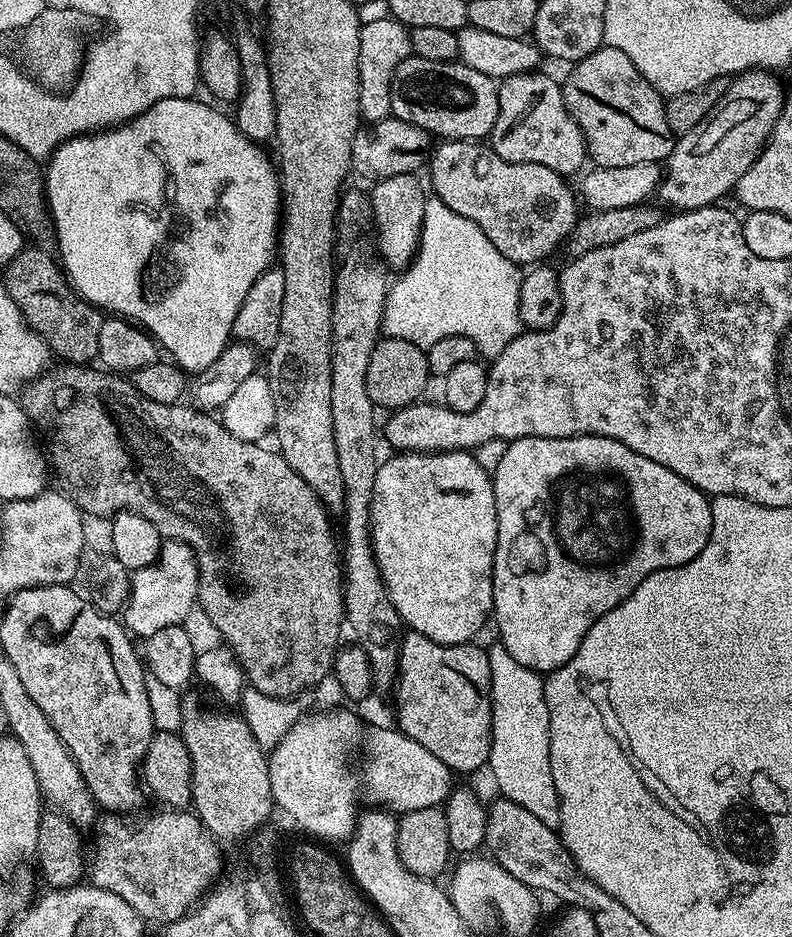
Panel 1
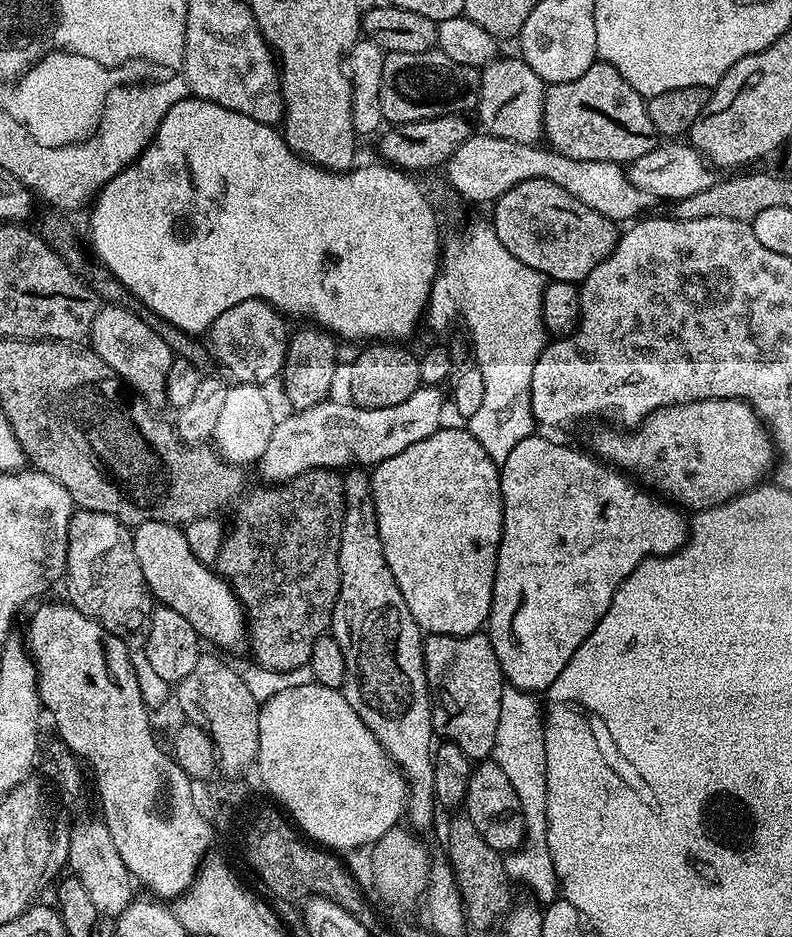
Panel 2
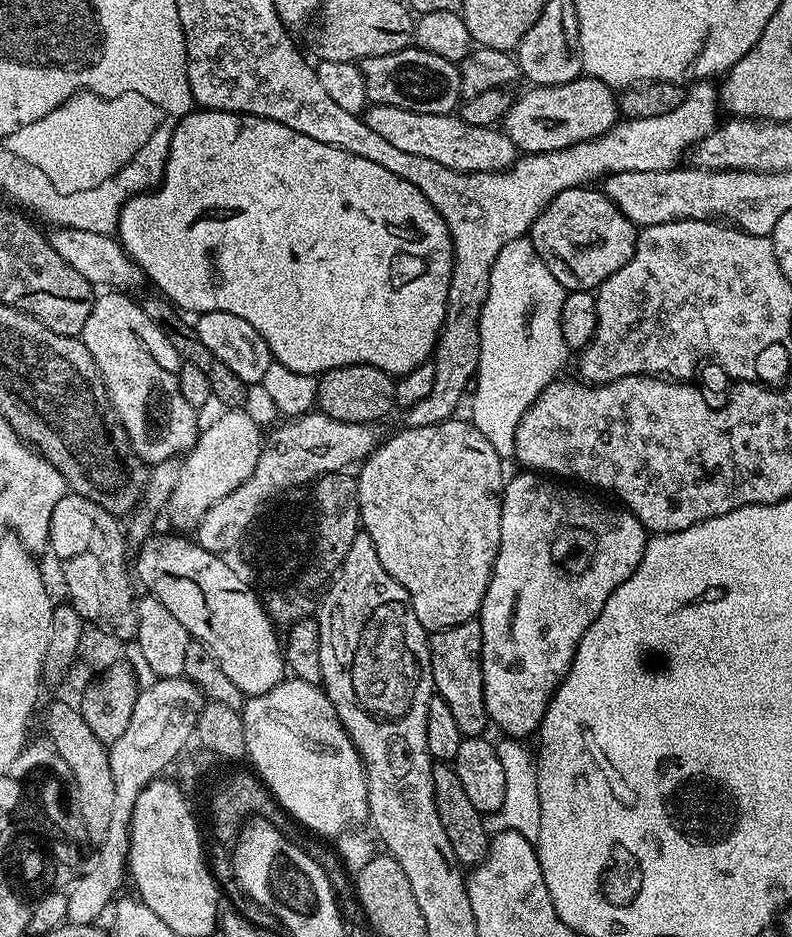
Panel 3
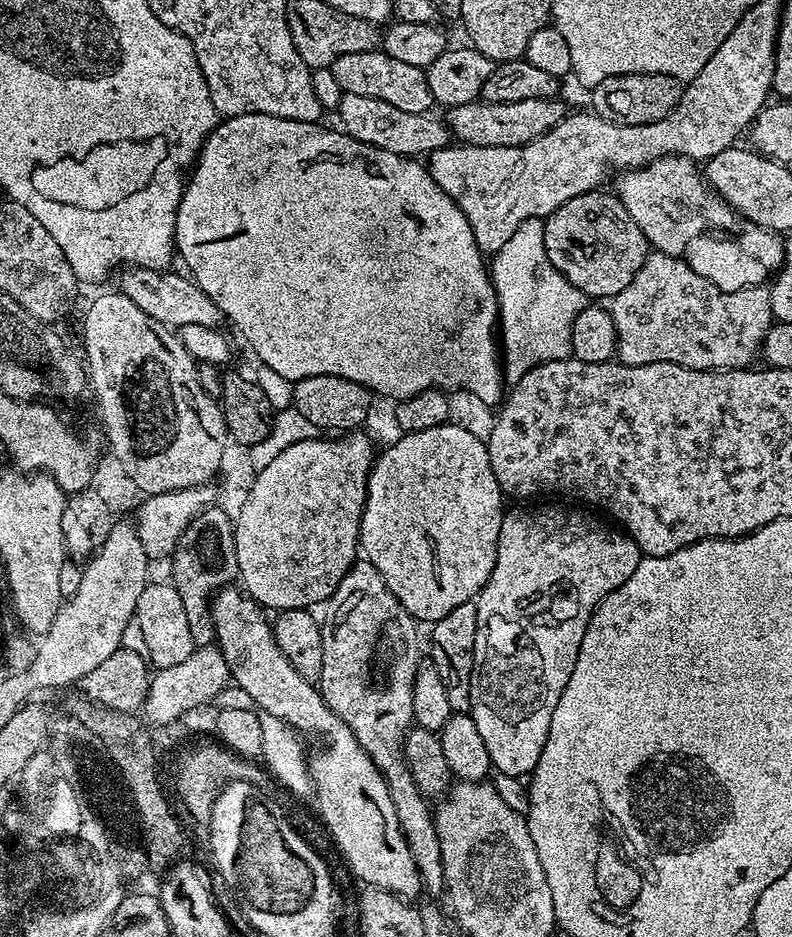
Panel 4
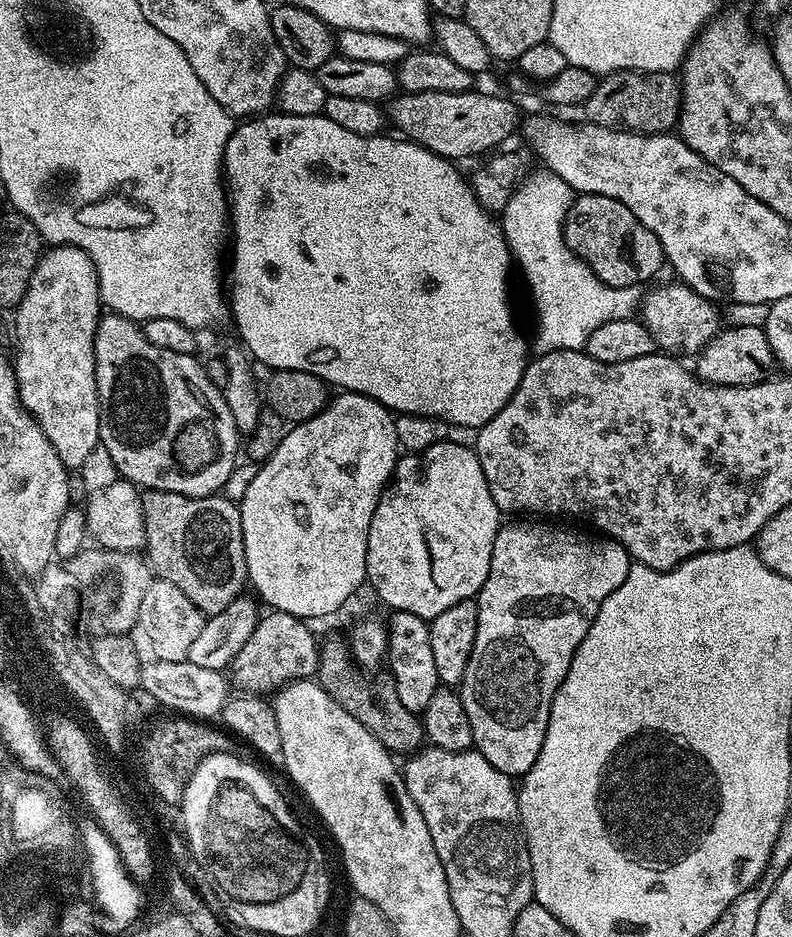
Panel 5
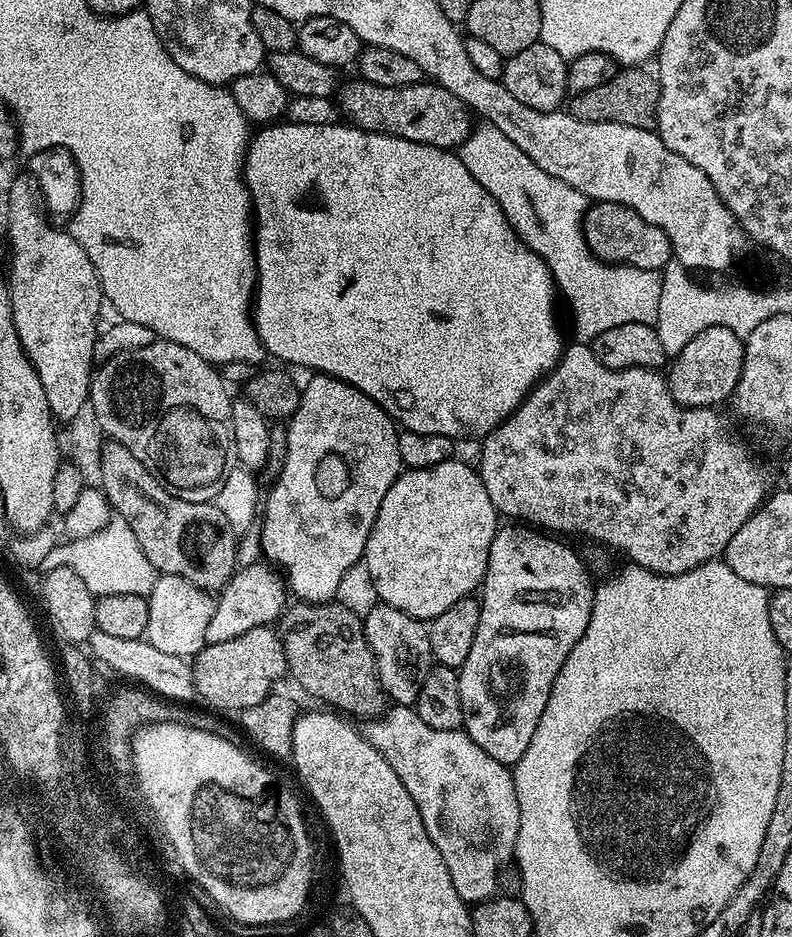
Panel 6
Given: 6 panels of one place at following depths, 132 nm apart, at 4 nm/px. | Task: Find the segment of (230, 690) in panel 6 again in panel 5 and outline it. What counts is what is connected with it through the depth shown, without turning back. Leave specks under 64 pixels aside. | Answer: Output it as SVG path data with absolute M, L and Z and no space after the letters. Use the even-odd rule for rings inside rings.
M275 610L267 614L269 616L261 615L256 621L253 633L230 665L231 683L235 687L237 684L240 687L237 689L244 694L268 694L294 680L315 677L318 672L320 647L315 634L308 629L311 627L294 614Z

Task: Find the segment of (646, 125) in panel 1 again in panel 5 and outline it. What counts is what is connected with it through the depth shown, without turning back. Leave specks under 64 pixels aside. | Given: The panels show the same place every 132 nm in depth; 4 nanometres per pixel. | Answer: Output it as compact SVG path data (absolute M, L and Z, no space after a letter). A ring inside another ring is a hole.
M479 90L397 94L387 105L386 116L389 121L392 119L394 127L400 128L401 137L453 162L460 162L463 156L483 157L499 149L503 145L500 143L522 124L522 115L510 101L500 96L487 96Z

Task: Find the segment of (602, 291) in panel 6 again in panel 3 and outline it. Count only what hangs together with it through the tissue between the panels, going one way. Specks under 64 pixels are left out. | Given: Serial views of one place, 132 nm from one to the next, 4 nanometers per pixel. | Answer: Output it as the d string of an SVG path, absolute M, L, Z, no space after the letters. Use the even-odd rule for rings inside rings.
M521 238L514 242L506 242L506 246L502 246L502 250L498 254L498 258L492 267L490 274L490 290L486 302L482 306L482 314L480 315L480 361L478 362L478 370L474 377L474 391L472 396L472 416L470 415L470 423L477 428L486 438L486 442L490 442L490 446L494 446L494 450L502 458L512 458L516 454L516 431L518 430L518 422L522 422L522 418L526 414L526 410L538 398L538 394L542 394L542 390L547 384L551 384L553 380L561 375L560 372L564 368L570 356L570 349L566 346L566 342L562 338L562 326L560 319L562 318L562 302L566 295L566 290L558 282L558 278L554 278L554 274L550 274L550 270L546 266L546 262L542 262L542 258L538 254L538 250L534 250L531 239Z

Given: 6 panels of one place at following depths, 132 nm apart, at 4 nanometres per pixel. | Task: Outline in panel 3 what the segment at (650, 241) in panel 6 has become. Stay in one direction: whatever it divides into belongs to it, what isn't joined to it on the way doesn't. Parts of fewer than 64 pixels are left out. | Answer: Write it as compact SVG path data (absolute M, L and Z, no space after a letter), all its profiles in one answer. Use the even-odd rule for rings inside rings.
M581 186L562 190L541 210L530 229L534 250L538 250L550 274L554 274L554 278L558 278L558 282L568 292L592 292L599 288L606 278L610 278L610 274L622 270L622 266L632 260L636 249L637 225L632 224L630 218L626 218L603 191L596 189L595 192L594 189L592 186Z

